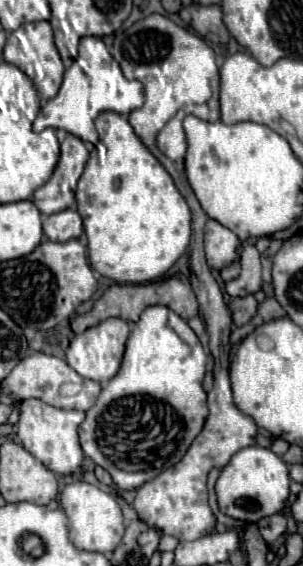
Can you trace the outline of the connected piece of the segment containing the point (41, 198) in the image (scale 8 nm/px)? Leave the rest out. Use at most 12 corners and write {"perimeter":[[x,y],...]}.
{"perimeter":[[73,134],[61,142],[53,176],[33,194],[43,214],[75,204],[89,150]]}

